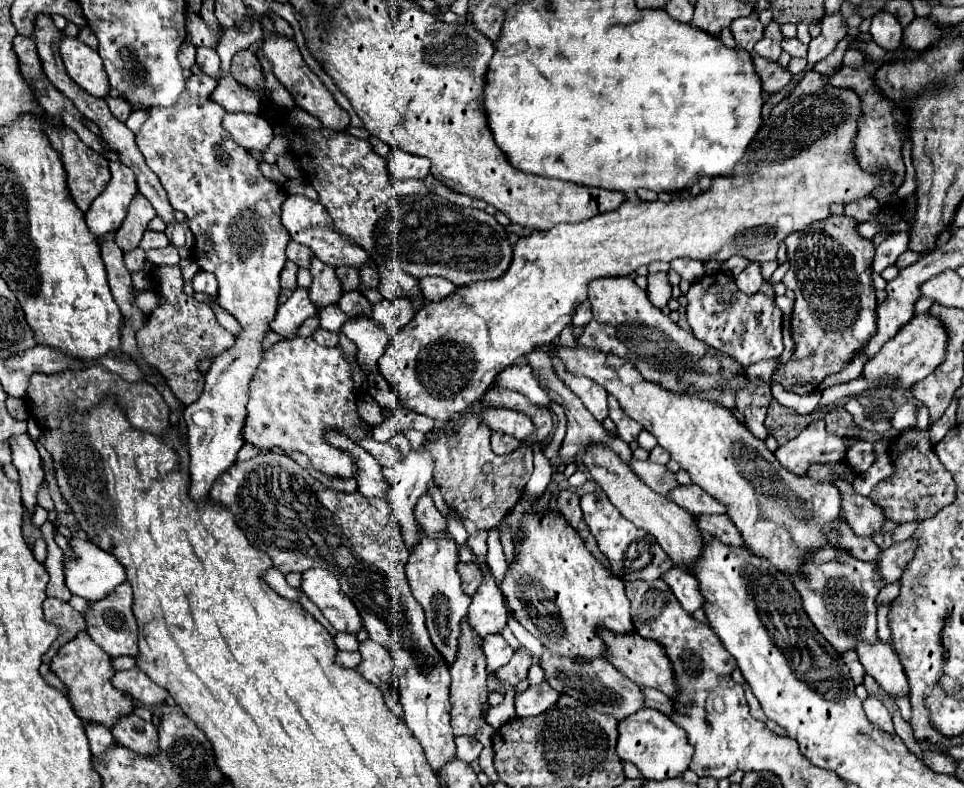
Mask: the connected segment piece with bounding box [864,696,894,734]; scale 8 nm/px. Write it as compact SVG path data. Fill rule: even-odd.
M868 696L868 698L864 700L864 712L866 712L868 720L870 720L872 724L876 724L878 728L882 728L882 730L888 732L888 734L894 732L892 716L890 716L890 712L886 710L886 706L884 706L880 700Z

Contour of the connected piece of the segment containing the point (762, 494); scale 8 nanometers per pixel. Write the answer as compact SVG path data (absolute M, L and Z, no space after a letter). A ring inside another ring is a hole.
M550 344L548 350L564 362L570 374L586 376L612 394L632 420L656 436L658 444L690 474L694 484L726 504L728 518L736 524L746 546L756 556L768 558L772 566L778 566L778 570L786 574L800 574L802 556L826 544L824 538L820 538L820 526L838 520L842 510L838 488L808 476L796 478L792 472L784 470L766 444L754 438L728 408L700 398L696 392L678 394L648 382L632 362L616 354L606 354L582 344L574 348Z

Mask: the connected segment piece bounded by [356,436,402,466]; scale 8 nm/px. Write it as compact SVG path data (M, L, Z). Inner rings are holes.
M366 436L356 444L362 446L368 454L372 454L380 462L380 466L394 466L394 464L398 464L402 460L400 452L396 448L392 448L388 442L376 442L374 438Z

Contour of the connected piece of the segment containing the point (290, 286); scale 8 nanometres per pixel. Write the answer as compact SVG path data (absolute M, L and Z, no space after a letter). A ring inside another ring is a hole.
M288 260L280 274L280 284L284 290L296 290L296 272L298 272L298 266Z

